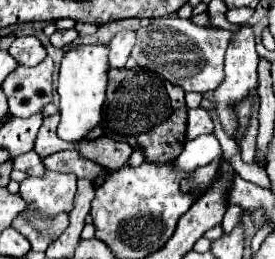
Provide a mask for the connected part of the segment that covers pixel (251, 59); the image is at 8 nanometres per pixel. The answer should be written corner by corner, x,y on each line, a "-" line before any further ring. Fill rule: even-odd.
243,23
229,39
229,47
225,53
225,81
223,85
219,85
219,89
215,91
215,109
219,113
219,119
223,123
223,129
229,133
229,137
235,135
235,113
231,109
231,105
235,101
243,101
243,97
253,97
255,101
255,117
257,117
257,105
259,105
259,97
257,97
257,63
259,57
255,53
255,35
249,23

